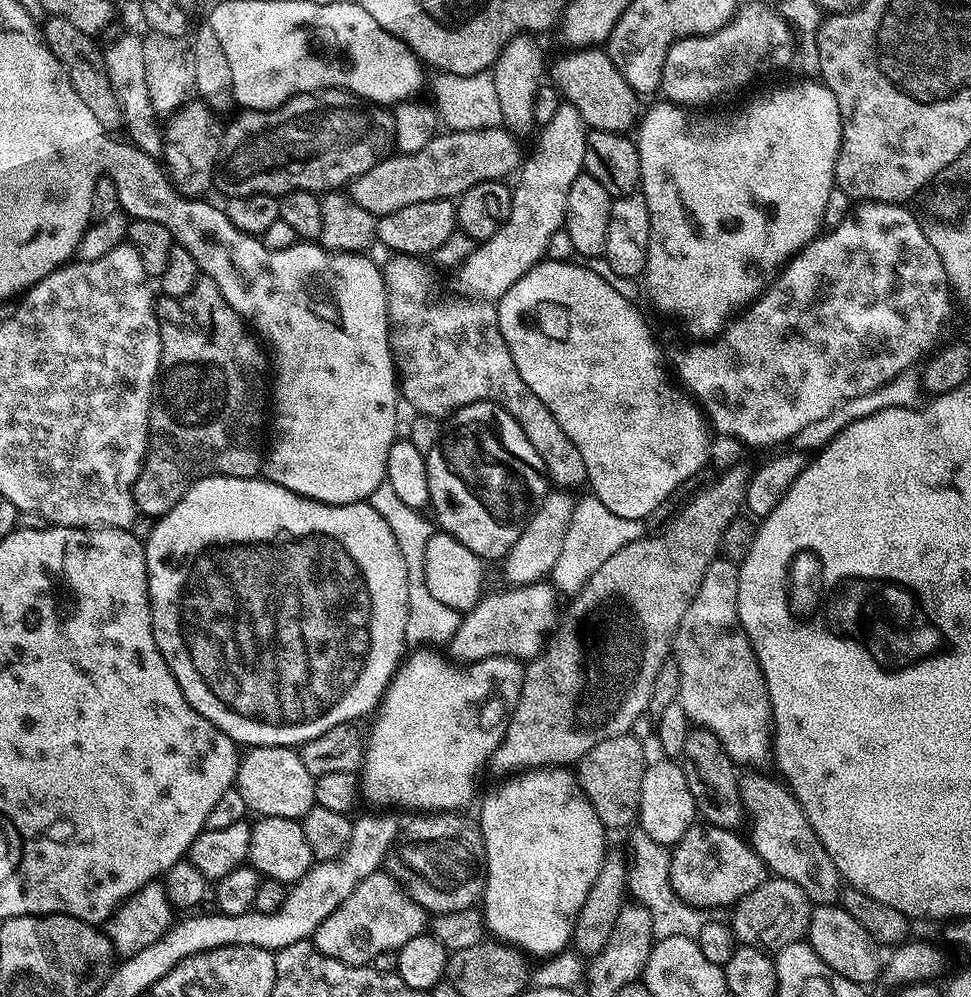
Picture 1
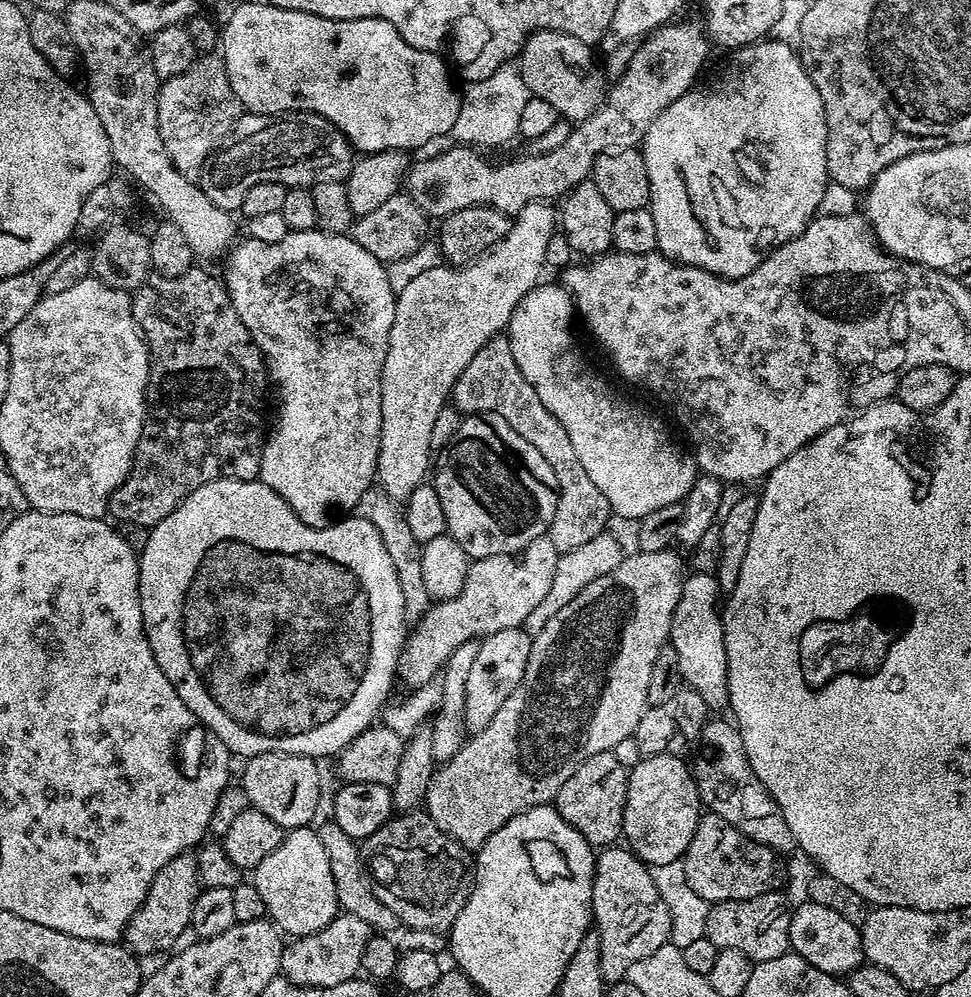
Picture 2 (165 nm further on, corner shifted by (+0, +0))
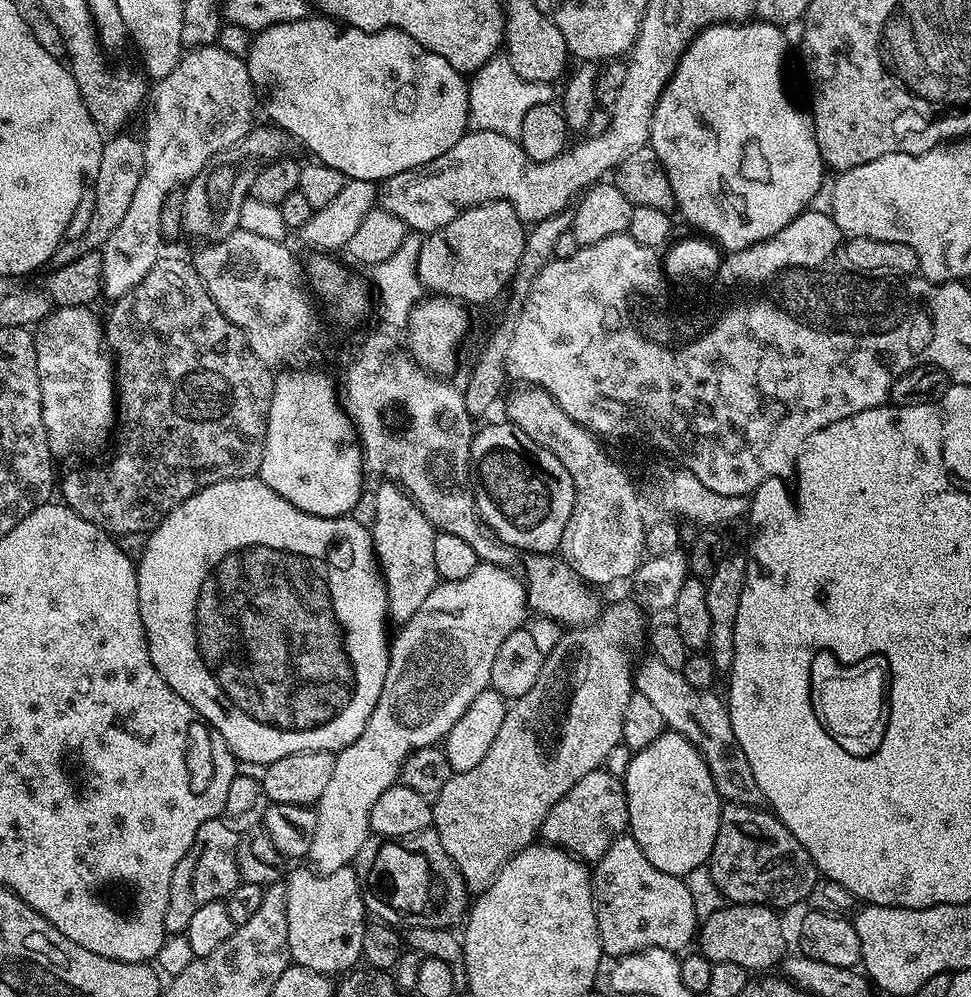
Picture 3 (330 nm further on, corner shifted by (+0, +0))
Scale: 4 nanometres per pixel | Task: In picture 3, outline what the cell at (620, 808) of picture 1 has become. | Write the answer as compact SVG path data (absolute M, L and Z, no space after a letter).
M607 770L586 774L546 814L539 835L547 843L572 853L585 861L595 862L610 850L614 841L625 835L628 827L628 803L621 777L612 776Z

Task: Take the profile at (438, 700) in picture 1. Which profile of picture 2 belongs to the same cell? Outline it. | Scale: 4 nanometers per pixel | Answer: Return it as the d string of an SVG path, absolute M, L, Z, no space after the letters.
M523 627L507 628L493 636L483 637L482 643L465 687L463 723L469 729L472 727L472 730L484 728L490 718L494 718L494 714L502 710L502 702L506 702L506 698L514 694L518 682L522 682L522 674L526 674L526 662L532 649L532 636L526 633Z

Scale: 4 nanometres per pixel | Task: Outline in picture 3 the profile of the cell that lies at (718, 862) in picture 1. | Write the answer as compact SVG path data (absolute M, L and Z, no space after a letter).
M725 803L720 809L718 838L714 838L712 857L706 865L725 901L734 904L764 904L767 908L781 910L791 904L807 901L818 879L818 869L810 858L806 846L771 811L751 804Z

